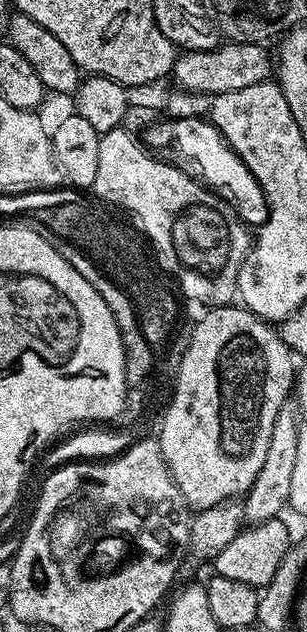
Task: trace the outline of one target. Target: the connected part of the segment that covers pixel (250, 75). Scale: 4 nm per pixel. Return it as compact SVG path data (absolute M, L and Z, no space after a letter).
M222 43L222 48L210 46L185 50L178 55L173 64L171 80L182 92L198 92L199 94L231 94L231 90L243 90L246 86L264 84L270 79L275 64L269 60L269 52L264 43L238 44Z

